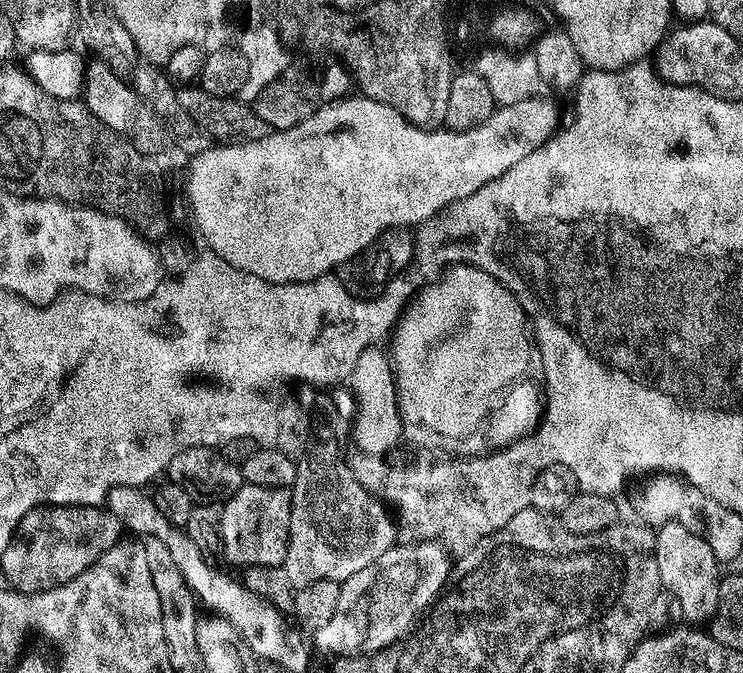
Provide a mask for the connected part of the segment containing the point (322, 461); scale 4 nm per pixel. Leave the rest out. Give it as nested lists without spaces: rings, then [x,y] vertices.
[[[336,440],[307,445],[290,491],[290,538],[283,566],[296,588],[318,580],[344,581],[397,543],[398,524],[393,513],[386,504],[384,509],[379,495],[366,491],[354,478],[345,449],[340,449]]]

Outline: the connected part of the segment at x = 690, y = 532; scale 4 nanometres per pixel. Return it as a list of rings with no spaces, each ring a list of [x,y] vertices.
[[[682,520],[663,521],[656,532],[656,557],[661,585],[672,590],[682,602],[683,619],[689,625],[700,626],[704,624],[703,620],[717,615],[722,563],[711,549],[707,536],[690,527]]]

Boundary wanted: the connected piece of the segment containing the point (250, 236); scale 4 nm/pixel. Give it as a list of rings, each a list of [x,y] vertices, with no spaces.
[[[349,94],[339,100],[331,100],[328,105],[322,106],[310,118],[299,122],[292,129],[272,131],[266,138],[258,138],[258,142],[246,142],[245,144],[217,143],[210,146],[204,152],[195,153],[188,164],[188,186],[186,185],[186,200],[192,203],[192,212],[196,215],[196,224],[200,227],[203,239],[210,246],[219,248],[222,258],[242,270],[252,272],[258,278],[275,284],[299,284],[305,280],[317,280],[325,274],[332,274],[340,265],[352,260],[366,246],[370,246],[375,240],[379,240],[381,229],[372,228],[372,224],[384,224],[380,226],[410,226],[414,222],[429,221],[435,217],[441,209],[469,196],[486,182],[501,176],[514,162],[522,162],[526,154],[530,154],[544,144],[562,124],[560,112],[552,100],[547,100],[543,94],[529,97],[528,100],[516,102],[514,105],[500,107],[500,115],[484,124],[483,128],[476,129],[465,136],[445,135],[441,130],[429,130],[414,126],[398,110],[378,102],[374,98],[363,94]]]

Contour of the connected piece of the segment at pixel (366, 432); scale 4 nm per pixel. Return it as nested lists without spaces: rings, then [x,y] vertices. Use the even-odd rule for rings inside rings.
[[[377,345],[364,350],[352,367],[348,386],[354,394],[357,410],[352,424],[355,447],[365,455],[382,456],[382,453],[392,449],[403,437],[389,355]]]

